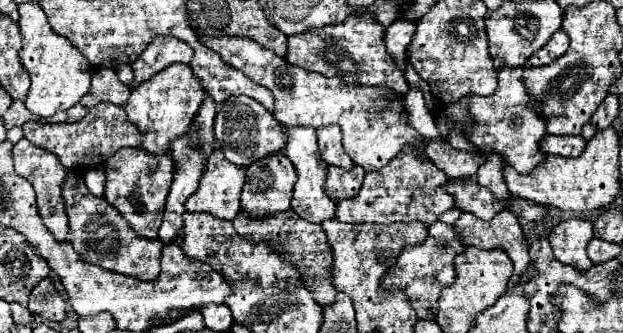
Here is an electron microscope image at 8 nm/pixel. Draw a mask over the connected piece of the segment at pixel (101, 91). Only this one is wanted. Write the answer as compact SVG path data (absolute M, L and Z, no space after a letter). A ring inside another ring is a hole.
M97 68L93 74L93 80L91 80L89 94L85 94L85 98L79 100L75 106L73 122L81 120L87 114L87 110L99 102L111 102L111 104L123 106L123 102L127 102L129 96L131 96L129 86L119 82L113 68Z

